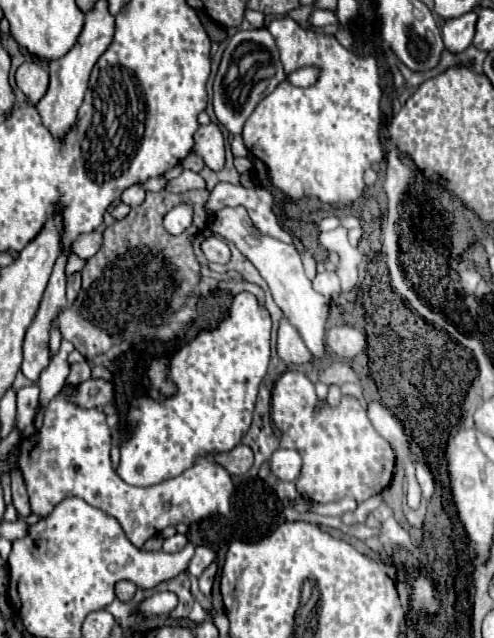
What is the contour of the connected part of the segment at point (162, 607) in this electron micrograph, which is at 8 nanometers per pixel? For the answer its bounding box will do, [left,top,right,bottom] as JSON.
[139,591,177,615]

